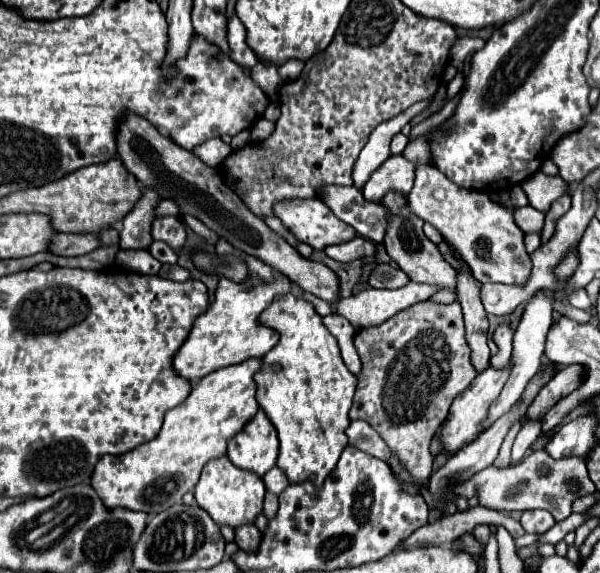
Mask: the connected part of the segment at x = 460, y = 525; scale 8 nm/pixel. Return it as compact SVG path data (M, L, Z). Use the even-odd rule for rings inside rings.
M471 507L469 511L463 511L463 513L453 513L453 515L447 515L435 523L427 523L425 527L417 529L411 539L405 541L403 549L407 547L423 547L423 545L443 545L443 547L449 547L451 541L455 537L461 537L465 533L471 533L477 525L481 523L487 523L487 525L501 525L505 527L511 537L521 537L525 531L521 527L519 521L515 521L513 517L509 515L503 515L503 513L493 513L491 509L487 507Z

